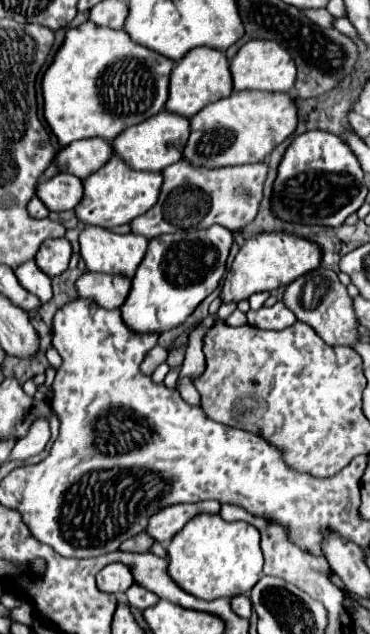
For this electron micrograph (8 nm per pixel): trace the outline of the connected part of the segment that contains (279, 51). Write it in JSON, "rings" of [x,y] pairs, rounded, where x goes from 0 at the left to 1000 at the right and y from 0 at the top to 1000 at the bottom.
{"rings":[[[670,65],[649,74],[638,90],[622,99],[622,115],[632,125],[632,144],[735,144],[735,147],[778,147],[800,128],[800,103],[795,93],[768,80],[746,65]]]}

